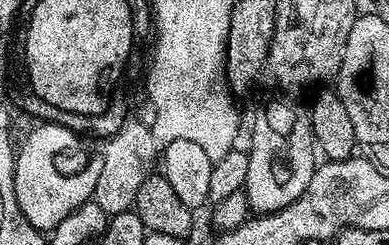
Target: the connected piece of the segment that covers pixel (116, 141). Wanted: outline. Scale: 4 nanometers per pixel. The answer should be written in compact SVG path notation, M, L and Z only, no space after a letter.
M134 119L127 120L103 145L105 147L102 155L100 154L93 202L100 205L100 209L104 209L107 216L111 216L133 208L136 190L140 189L140 185L150 174L153 174L160 147L151 126Z

